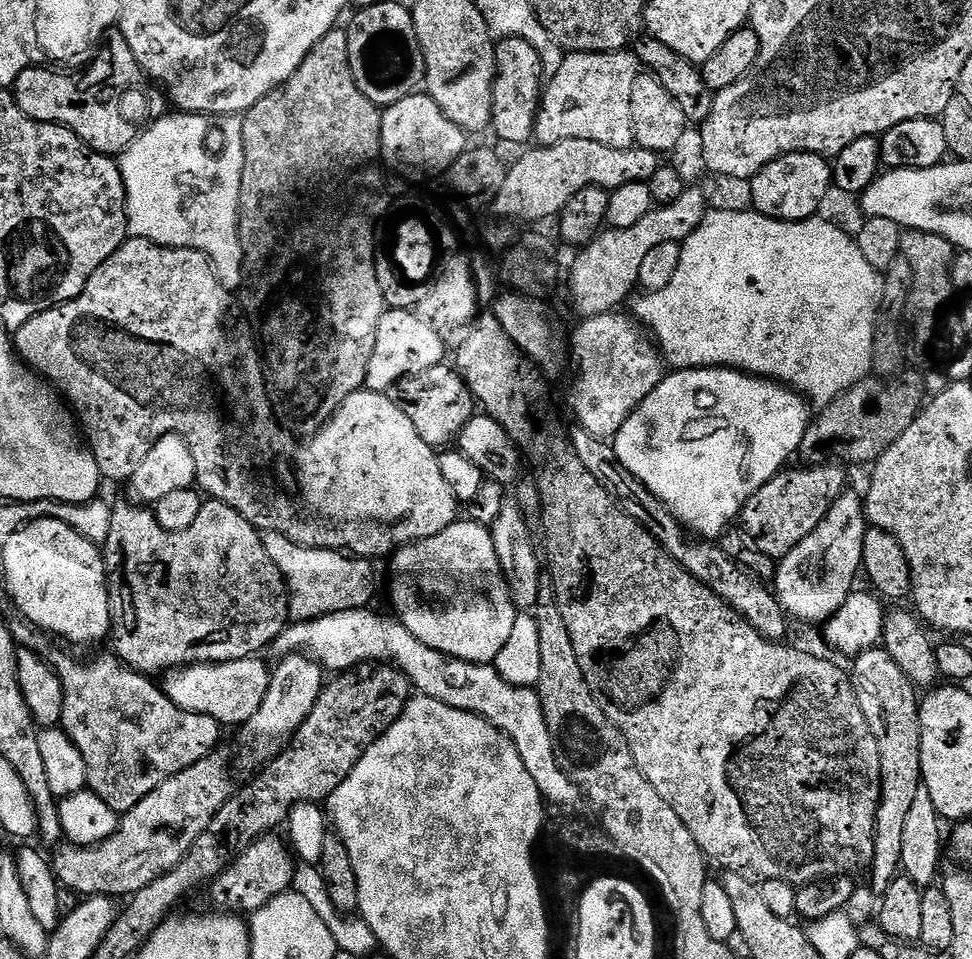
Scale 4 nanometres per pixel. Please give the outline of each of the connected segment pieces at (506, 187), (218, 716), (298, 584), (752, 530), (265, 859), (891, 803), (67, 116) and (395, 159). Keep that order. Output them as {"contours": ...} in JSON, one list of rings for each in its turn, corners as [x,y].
{"contours":[[[[563,140],[557,144],[536,146],[533,152],[526,153],[513,168],[511,165],[505,171],[494,209],[500,218],[509,221],[544,220],[547,216],[556,218],[579,191],[587,188],[611,190],[630,182],[646,182],[654,178],[661,166],[661,153],[639,146],[614,150],[614,146],[602,146],[602,142],[593,140]]],[[[260,658],[235,660],[225,664],[194,664],[173,671],[167,677],[169,680],[163,681],[162,687],[182,710],[206,714],[222,726],[242,726],[254,718],[254,714],[258,714],[258,706],[262,706],[262,698],[266,698],[269,675],[269,665],[264,665]]],[[[277,532],[263,535],[266,552],[284,576],[289,591],[288,619],[304,623],[332,612],[368,608],[376,590],[376,576],[369,559],[332,549],[307,548]]],[[[800,466],[797,472],[779,472],[762,490],[758,490],[744,504],[738,517],[742,530],[762,554],[779,561],[788,556],[826,518],[837,498],[844,495],[845,469],[840,466]]],[[[276,834],[263,836],[258,842],[251,844],[246,851],[241,852],[221,876],[211,881],[212,900],[220,907],[217,909],[239,910],[241,913],[251,914],[266,906],[266,902],[278,898],[278,894],[289,891],[293,887],[298,864],[289,845],[281,840]]],[[[883,646],[867,649],[855,657],[851,664],[850,675],[858,706],[862,706],[862,714],[866,714],[866,722],[870,722],[874,738],[878,738],[878,754],[882,760],[880,805],[874,826],[874,858],[870,865],[872,888],[876,894],[882,894],[890,886],[890,882],[901,875],[902,833],[905,831],[906,817],[913,805],[914,796],[922,787],[920,700],[916,696],[917,686],[903,673],[898,663],[891,660]]],[[[119,30],[109,31],[105,35],[102,47],[91,60],[92,65],[81,76],[51,72],[48,66],[22,70],[14,85],[16,105],[22,114],[38,122],[62,124],[95,152],[116,158],[161,115],[162,109],[155,100],[157,89],[138,66],[134,50],[126,46],[126,38]]],[[[413,94],[402,98],[398,102],[387,105],[381,111],[382,118],[382,146],[380,155],[387,171],[401,172],[408,180],[416,180],[427,172],[443,173],[469,147],[469,137],[460,125],[455,124],[427,94]]]]}

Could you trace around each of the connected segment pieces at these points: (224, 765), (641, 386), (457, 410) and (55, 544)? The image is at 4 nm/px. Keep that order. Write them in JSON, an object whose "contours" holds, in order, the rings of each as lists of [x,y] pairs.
{"contours":[[[[217,750],[211,756],[194,762],[194,766],[174,774],[169,780],[162,782],[162,786],[158,786],[153,792],[146,794],[146,798],[142,798],[142,802],[138,802],[129,812],[123,813],[119,817],[116,833],[103,840],[101,844],[94,844],[91,848],[81,848],[79,844],[61,843],[55,849],[57,852],[50,856],[52,872],[59,883],[84,898],[89,896],[130,898],[138,890],[146,890],[146,886],[150,886],[150,882],[158,882],[158,878],[162,878],[162,874],[173,872],[178,866],[178,862],[182,862],[182,858],[186,858],[190,846],[194,846],[198,834],[202,834],[206,830],[206,826],[210,826],[214,814],[218,814],[218,810],[222,810],[224,803],[233,794],[232,772],[228,769],[228,760],[222,752]]],[[[617,310],[615,312],[607,312],[606,314],[598,314],[597,316],[590,316],[581,319],[580,325],[576,328],[576,333],[572,336],[572,344],[570,340],[570,360],[576,363],[576,381],[572,384],[572,389],[568,392],[568,404],[572,407],[572,412],[576,415],[575,423],[590,430],[590,434],[597,436],[599,440],[611,441],[620,433],[622,426],[626,422],[626,418],[630,418],[630,414],[634,409],[646,399],[652,391],[662,383],[666,375],[666,361],[653,337],[646,331],[645,325],[641,324],[639,320],[633,318],[631,315],[623,316],[623,311]]],[[[447,363],[422,370],[422,374],[407,376],[388,389],[386,395],[400,407],[406,418],[410,418],[410,422],[414,422],[414,430],[422,434],[422,442],[437,450],[451,445],[478,412],[476,400],[463,375]]],[[[42,518],[32,524],[26,525],[22,530],[10,534],[3,541],[4,544],[4,584],[8,587],[8,596],[12,599],[12,604],[17,608],[19,615],[34,627],[39,628],[41,632],[47,632],[49,637],[59,638],[61,641],[72,644],[96,644],[99,640],[107,641],[112,630],[112,611],[108,605],[108,573],[104,566],[103,551],[95,544],[90,542],[78,530],[66,526],[66,522],[58,522],[54,518]]]]}

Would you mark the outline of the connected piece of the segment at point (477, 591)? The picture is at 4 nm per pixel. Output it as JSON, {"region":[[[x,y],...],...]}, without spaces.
{"region":[[[458,518],[442,534],[434,538],[405,544],[395,553],[396,581],[392,584],[392,608],[395,619],[400,621],[418,642],[430,646],[447,656],[453,656],[475,664],[492,664],[498,654],[510,642],[510,634],[517,631],[517,605],[512,603],[504,572],[498,562],[498,550],[494,550],[494,538],[487,523],[471,518]]]}

